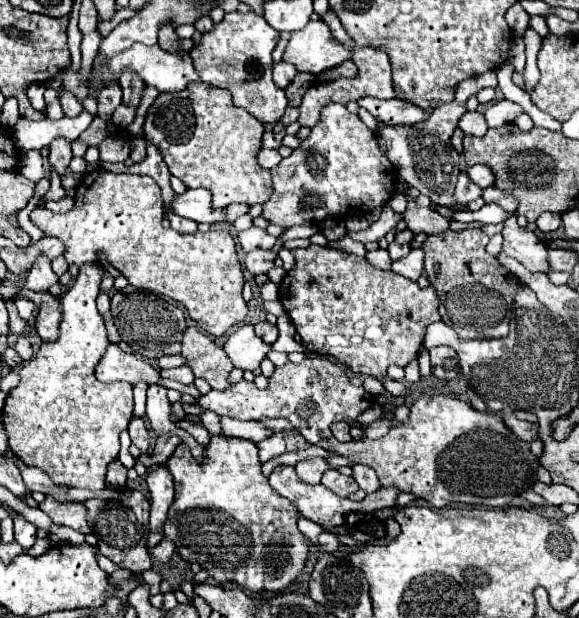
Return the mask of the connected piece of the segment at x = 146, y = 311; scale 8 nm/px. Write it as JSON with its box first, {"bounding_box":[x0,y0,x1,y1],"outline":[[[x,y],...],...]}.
{"bounding_box":[111,290,187,360],"outline":[[[147,290],[115,292],[115,296],[111,298],[111,314],[121,334],[121,340],[127,342],[139,358],[155,360],[165,354],[181,352],[181,336],[187,324],[185,324],[183,310],[175,306],[171,300],[165,300]]]}

